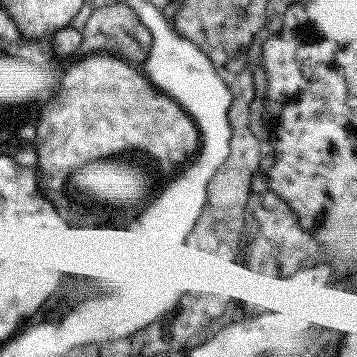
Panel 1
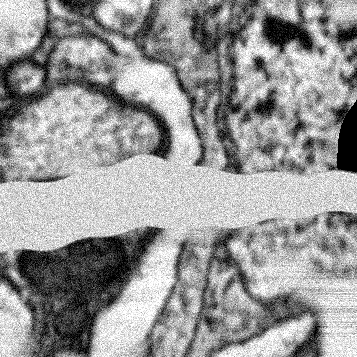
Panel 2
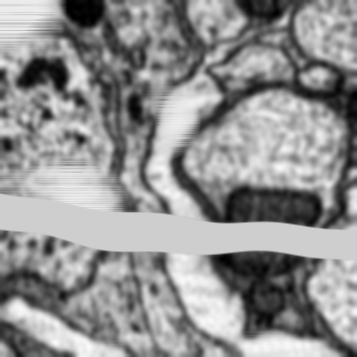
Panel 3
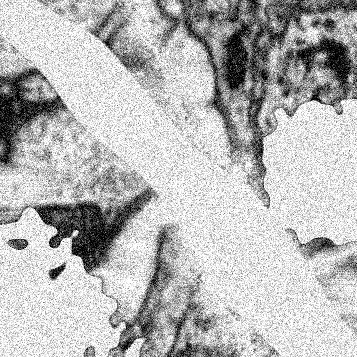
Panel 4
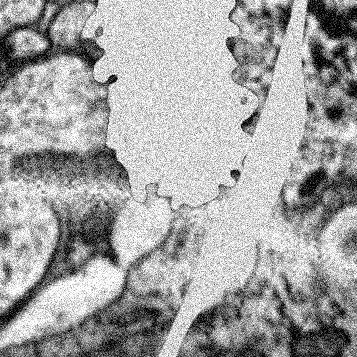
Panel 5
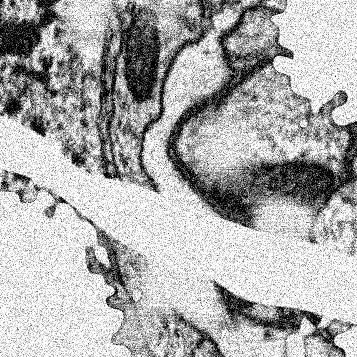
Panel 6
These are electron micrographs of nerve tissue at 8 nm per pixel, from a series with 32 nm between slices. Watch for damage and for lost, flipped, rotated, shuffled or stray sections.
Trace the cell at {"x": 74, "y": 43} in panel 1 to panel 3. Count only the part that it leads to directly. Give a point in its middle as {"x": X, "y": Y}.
{"x": 321, "y": 79}

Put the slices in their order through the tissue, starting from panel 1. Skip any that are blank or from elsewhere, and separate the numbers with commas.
1, 2, 3, 4, 5, 6

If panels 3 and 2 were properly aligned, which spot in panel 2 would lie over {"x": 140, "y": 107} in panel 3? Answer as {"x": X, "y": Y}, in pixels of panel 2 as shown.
{"x": 195, "y": 70}

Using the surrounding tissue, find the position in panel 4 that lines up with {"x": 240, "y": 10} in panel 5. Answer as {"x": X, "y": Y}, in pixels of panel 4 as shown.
{"x": 277, "y": 47}

